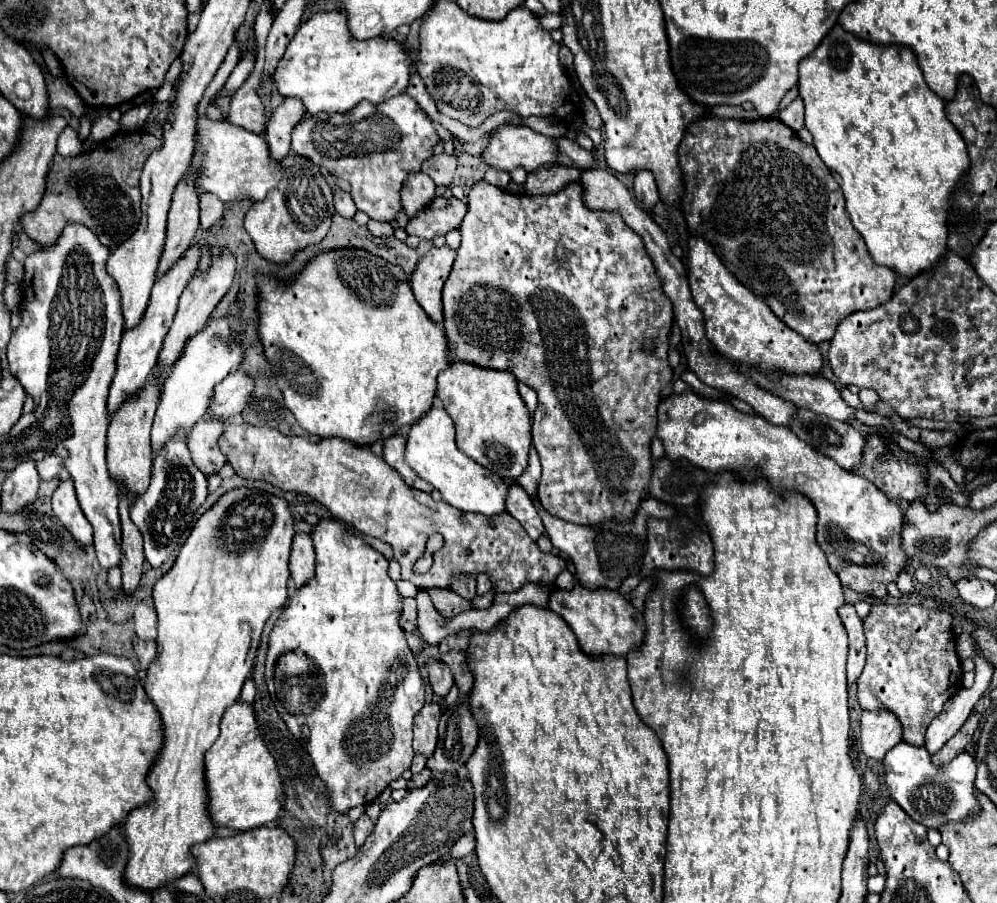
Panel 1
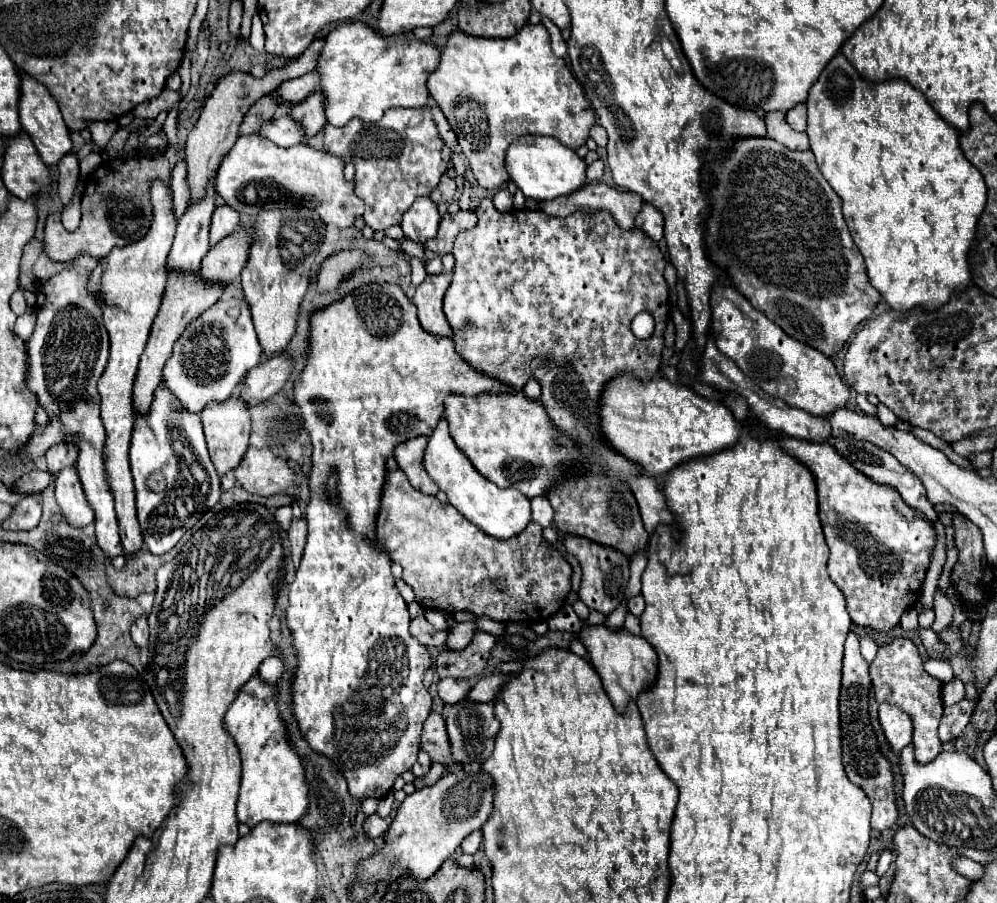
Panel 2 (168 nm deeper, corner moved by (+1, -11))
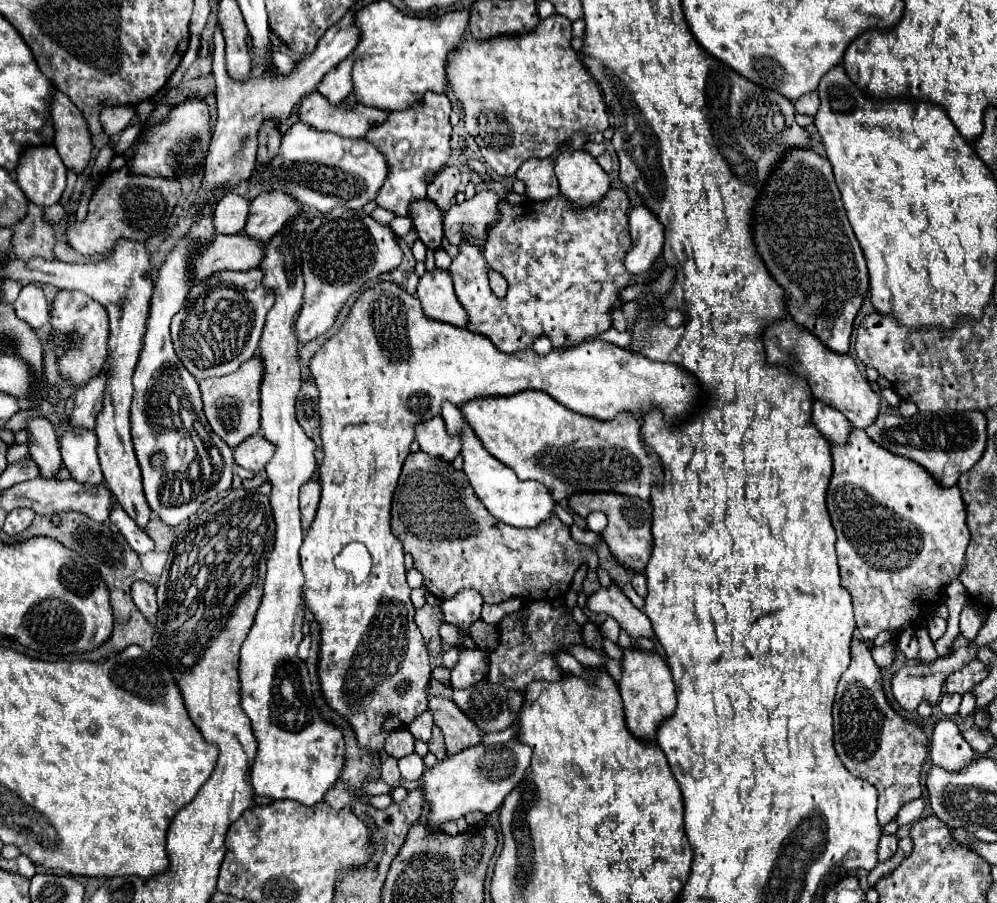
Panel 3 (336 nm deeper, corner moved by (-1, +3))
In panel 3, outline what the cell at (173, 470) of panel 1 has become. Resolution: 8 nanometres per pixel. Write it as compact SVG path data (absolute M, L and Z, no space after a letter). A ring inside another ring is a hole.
M208 207L204 215L194 221L188 233L178 241L166 263L158 269L150 303L148 329L144 335L140 361L134 371L134 399L130 409L134 451L142 469L146 501L154 515L158 515L158 519L170 527L180 525L208 499L214 499L222 491L230 489L232 483L232 449L216 433L212 433L212 427L204 417L198 381L184 369L178 355L174 353L170 339L170 319L176 311L180 311L190 291L188 261L192 249L208 243L212 235L212 207ZM154 451L166 453L166 467L160 471L152 469L148 463Z

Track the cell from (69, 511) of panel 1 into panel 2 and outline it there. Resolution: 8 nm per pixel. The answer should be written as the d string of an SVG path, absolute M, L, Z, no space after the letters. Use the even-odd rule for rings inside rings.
M70 465L56 475L56 501L72 527L82 529L94 521L94 509L86 499L76 465Z

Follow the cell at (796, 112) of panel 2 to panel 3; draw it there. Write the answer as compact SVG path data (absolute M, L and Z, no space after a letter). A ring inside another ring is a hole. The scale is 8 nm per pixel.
M816 93L802 95L802 97L800 97L800 99L794 103L794 107L796 107L796 111L798 111L798 113L810 115L810 117L814 117L814 115L816 115L818 105L820 105L820 101L818 101L818 95L816 95Z

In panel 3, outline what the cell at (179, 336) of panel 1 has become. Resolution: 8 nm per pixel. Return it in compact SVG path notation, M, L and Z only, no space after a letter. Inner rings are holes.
M260 193L250 203L244 235L258 241L270 241L284 223L300 213L300 205L286 193Z

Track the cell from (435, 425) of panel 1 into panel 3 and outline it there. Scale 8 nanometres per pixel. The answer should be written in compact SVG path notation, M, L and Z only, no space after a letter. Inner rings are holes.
M444 403L442 419L446 423L448 435L460 437L460 441L462 441L460 455L464 459L462 471L468 477L468 483L472 485L476 497L482 501L482 505L488 509L488 513L492 513L492 517L496 517L512 527L536 527L536 525L540 525L540 521L544 521L552 515L554 499L550 497L548 489L538 481L520 481L512 473L512 469L508 469L506 465L500 465L498 459L494 459L488 451L484 451L482 443L476 439L474 431L466 425L466 421L456 405Z

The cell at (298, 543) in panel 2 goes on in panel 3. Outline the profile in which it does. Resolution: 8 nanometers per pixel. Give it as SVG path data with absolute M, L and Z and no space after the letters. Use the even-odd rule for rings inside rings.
M316 479L308 481L302 489L300 489L300 521L302 521L302 529L306 531L316 515L318 509L318 501L320 501L320 485Z

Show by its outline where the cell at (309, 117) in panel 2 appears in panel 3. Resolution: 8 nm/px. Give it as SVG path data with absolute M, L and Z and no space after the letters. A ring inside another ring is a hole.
M352 55L346 57L332 71L328 71L324 75L324 79L320 81L320 85L316 87L316 91L320 95L324 95L328 101L332 101L332 105L338 105L340 101L344 101L352 93L350 73L352 73Z

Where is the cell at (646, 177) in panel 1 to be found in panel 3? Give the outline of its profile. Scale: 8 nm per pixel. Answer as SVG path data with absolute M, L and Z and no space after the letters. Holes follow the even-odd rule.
M646 205L634 207L628 219L634 247L626 257L626 269L634 275L640 275L648 271L648 267L662 253L664 227L660 227L658 217L654 217L654 213Z

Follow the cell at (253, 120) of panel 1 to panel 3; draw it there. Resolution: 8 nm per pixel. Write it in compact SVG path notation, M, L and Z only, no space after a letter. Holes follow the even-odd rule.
M310 93L302 99L298 109L298 121L310 125L312 129L328 129L340 137L364 137L374 123L382 123L388 111L374 107L356 105L348 107L344 103L330 105L320 93Z

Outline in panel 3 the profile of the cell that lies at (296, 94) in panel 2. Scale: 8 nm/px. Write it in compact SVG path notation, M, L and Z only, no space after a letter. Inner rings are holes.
M346 13L338 23L334 23L324 37L318 41L316 49L306 55L302 61L296 63L294 71L284 75L274 67L266 67L264 73L258 79L250 79L250 81L232 81L226 75L226 67L224 67L224 35L220 25L216 25L214 29L214 77L216 77L216 99L218 99L218 119L216 119L216 127L214 127L214 135L210 141L210 149L206 155L206 165L204 165L204 173L202 173L202 185L200 191L194 197L194 203L190 205L188 213L192 219L198 219L200 213L206 209L206 205L210 203L212 195L220 195L226 191L232 191L234 187L238 187L242 181L248 181L252 175L252 165L256 163L256 135L258 129L262 125L264 119L274 119L278 125L282 121L286 121L292 111L294 105L300 103L302 97L306 97L308 93L312 93L318 85L318 81L330 71L334 69L340 61L344 61L352 49L356 47L358 41L358 31L354 29L354 15Z

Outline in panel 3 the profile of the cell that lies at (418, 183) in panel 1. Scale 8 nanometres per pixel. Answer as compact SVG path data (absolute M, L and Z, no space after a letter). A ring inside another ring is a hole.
M428 199L412 201L408 217L412 219L412 225L422 243L430 249L438 249L442 241L442 211L438 209L438 205L432 205L432 201Z

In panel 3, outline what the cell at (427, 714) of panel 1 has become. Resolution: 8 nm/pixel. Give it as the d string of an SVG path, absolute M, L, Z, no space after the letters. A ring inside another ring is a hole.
M430 697L428 709L432 711L434 725L444 735L448 755L454 755L482 741L482 733L476 729L472 721L468 721L468 717L458 709L454 701L442 697Z

